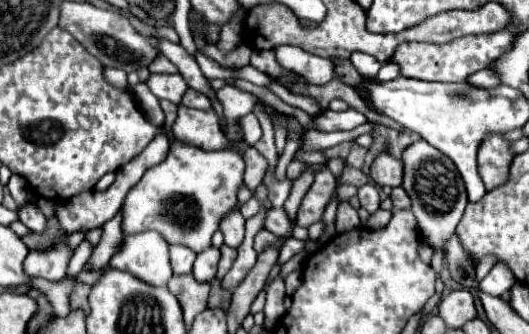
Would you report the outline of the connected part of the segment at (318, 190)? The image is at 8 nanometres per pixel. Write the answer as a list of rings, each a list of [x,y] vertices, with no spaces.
[[[324,168],[324,172],[316,174],[314,184],[306,192],[306,196],[301,202],[300,210],[298,210],[298,218],[296,218],[298,226],[308,228],[310,224],[322,220],[324,208],[330,202],[330,196],[334,192],[334,184],[336,184],[334,176],[332,176],[332,172],[328,168]]]

